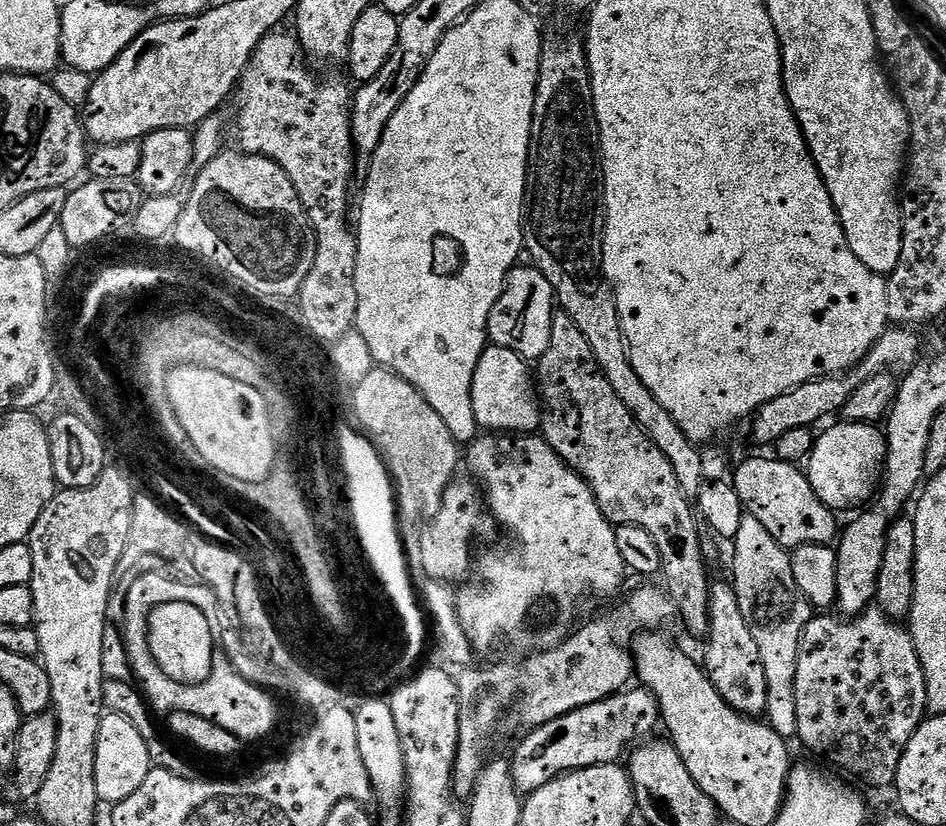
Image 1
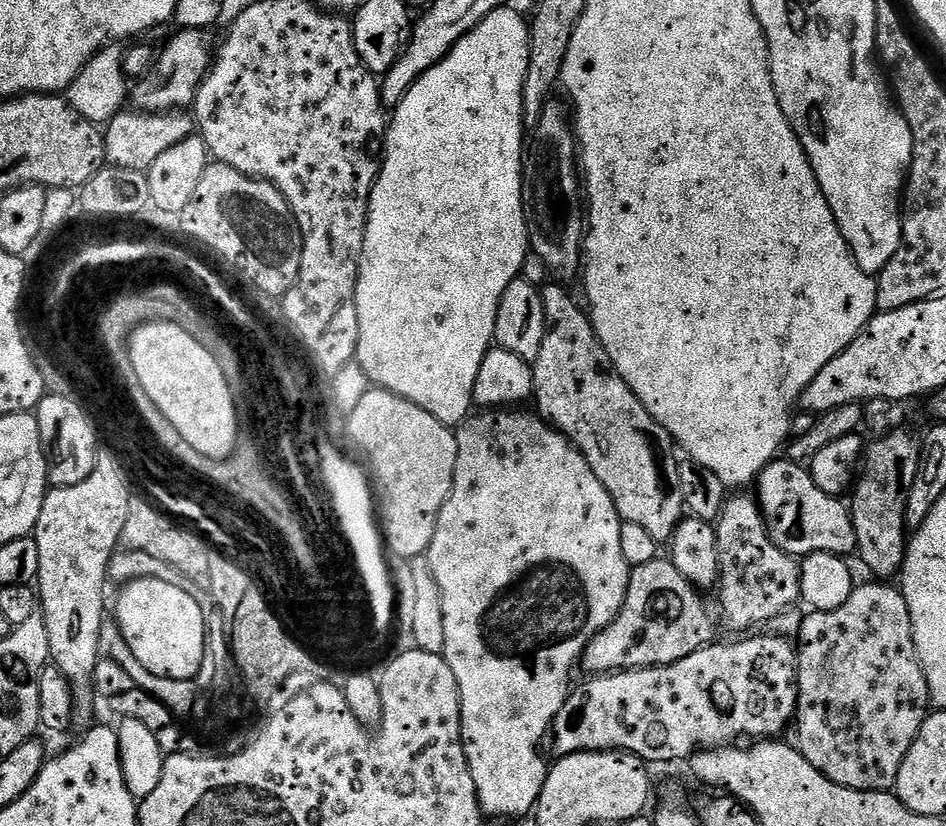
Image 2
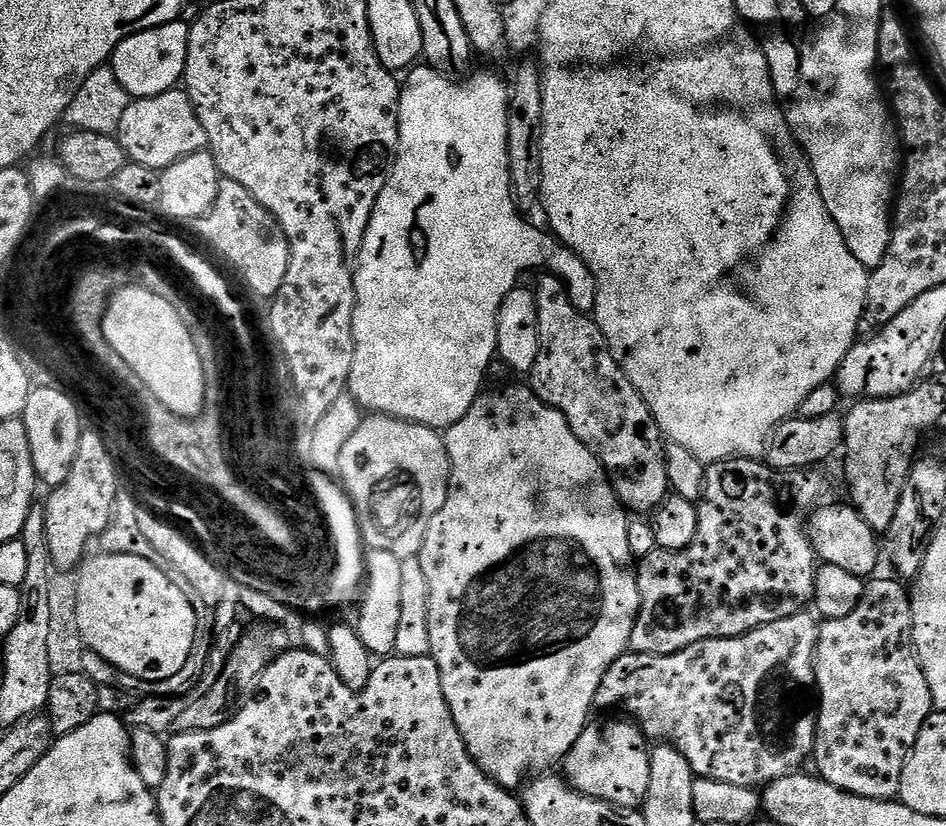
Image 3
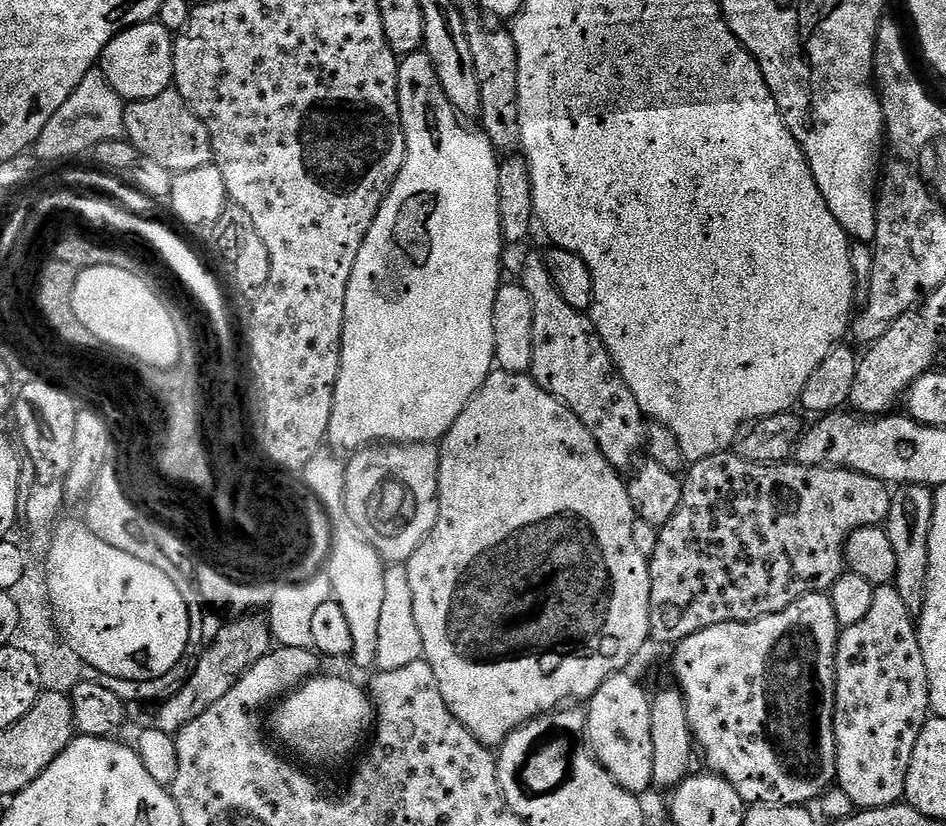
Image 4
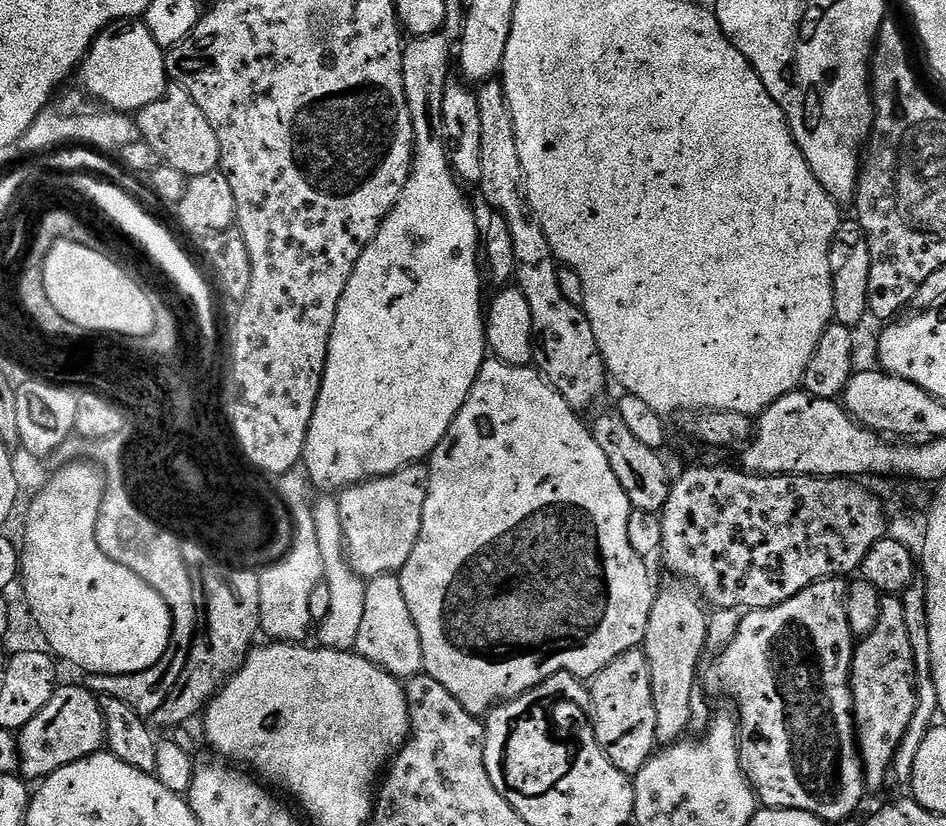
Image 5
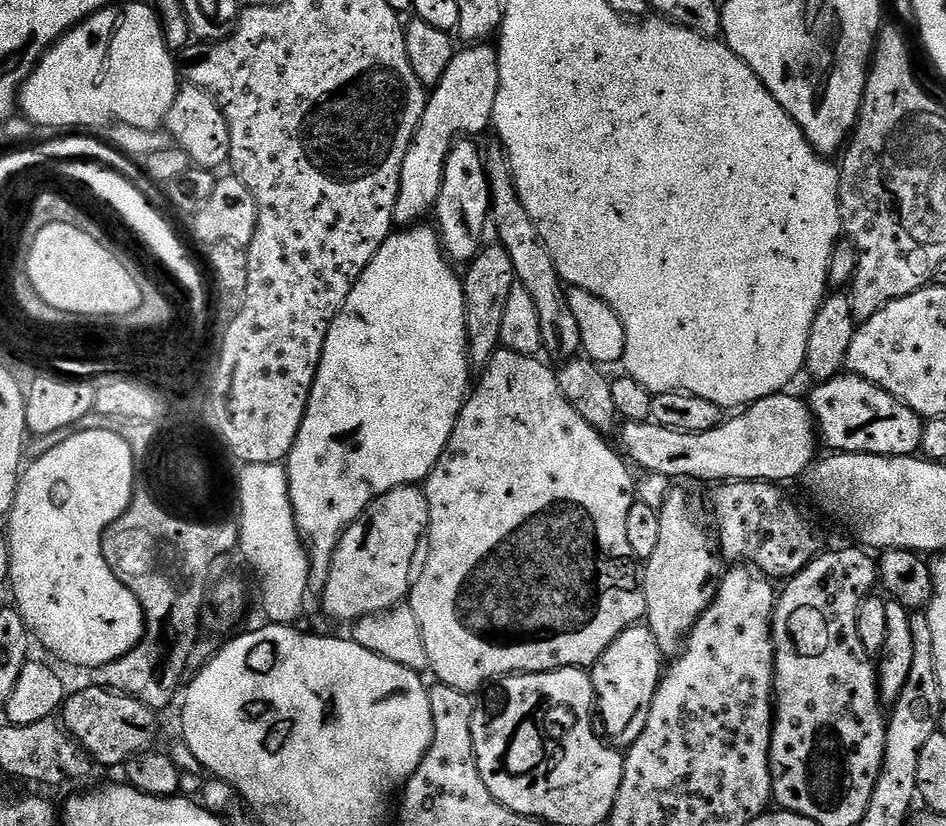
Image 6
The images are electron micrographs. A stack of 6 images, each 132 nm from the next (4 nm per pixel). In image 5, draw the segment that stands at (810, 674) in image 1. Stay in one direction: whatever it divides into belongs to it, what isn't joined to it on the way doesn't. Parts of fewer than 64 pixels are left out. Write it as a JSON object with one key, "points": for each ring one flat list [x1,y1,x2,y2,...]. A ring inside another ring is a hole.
{"points":[[888,594,881,599,878,624,855,645,852,653,852,723,854,739,860,749,860,762,864,766,864,783,869,789,880,788,892,772,892,763,898,746,913,717,916,705,916,663,914,649,910,647,910,633,906,631,906,617,899,595]]}

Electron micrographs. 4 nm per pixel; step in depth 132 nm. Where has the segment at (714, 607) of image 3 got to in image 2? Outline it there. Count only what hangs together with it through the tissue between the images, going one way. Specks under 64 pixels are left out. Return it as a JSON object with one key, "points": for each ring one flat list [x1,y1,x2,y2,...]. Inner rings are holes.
{"points":[[732,494,725,499,724,508,720,512,719,518,714,521,716,530,716,541,718,542,718,562,720,563,720,583,718,593,720,592,720,612,724,615,724,620,732,628,752,628,755,624,767,625,776,615,781,615,789,609,795,609,800,600,800,566,795,556,787,556,768,536,768,531,764,525,764,516,760,513,759,503,751,495,740,496,744,494],[657,558,631,569,622,610,606,630,586,646,582,668,588,674,661,668,678,662,713,643,716,624,696,585,686,582,671,559]]}

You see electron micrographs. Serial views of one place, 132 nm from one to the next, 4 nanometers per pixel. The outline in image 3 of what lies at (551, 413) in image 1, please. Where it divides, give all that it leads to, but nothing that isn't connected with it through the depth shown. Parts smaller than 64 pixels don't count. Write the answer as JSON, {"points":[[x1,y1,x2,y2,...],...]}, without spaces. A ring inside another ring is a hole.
{"points":[[551,274,541,276,544,277,537,282,536,288,534,287,540,345,538,358,530,373,532,393,566,418,570,430,574,430,576,437,593,452,604,467,612,489,616,491,617,498,629,513,655,513,670,495,664,461,666,444,662,439,660,427,656,425,656,419,650,414,638,390,634,390,634,386,626,378,612,353,608,351,595,319,591,315,576,311,563,281]]}

